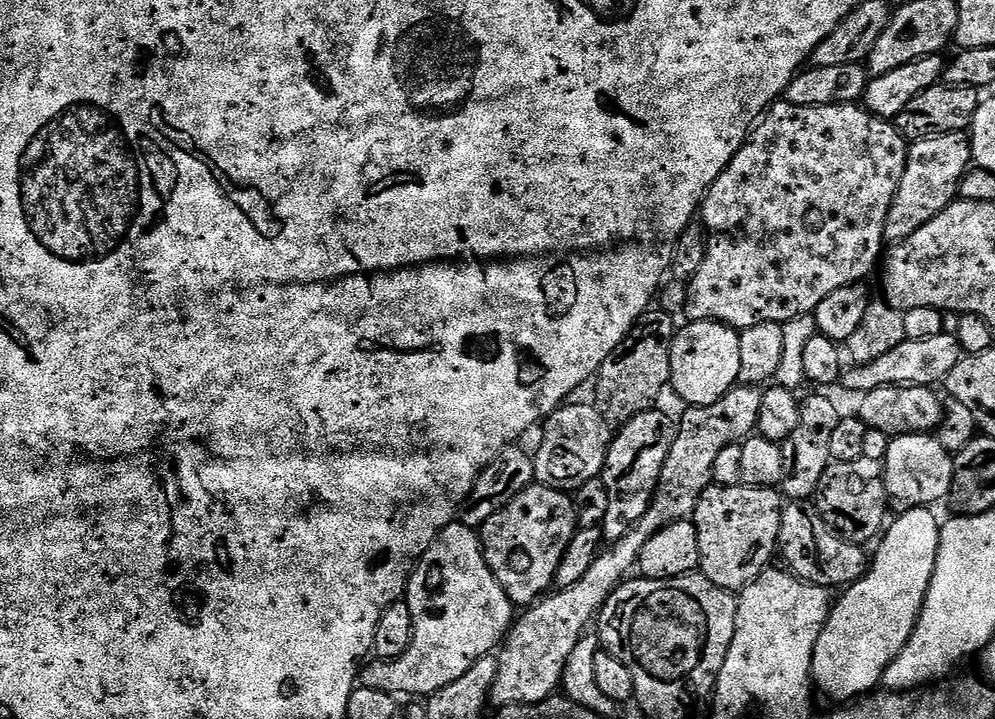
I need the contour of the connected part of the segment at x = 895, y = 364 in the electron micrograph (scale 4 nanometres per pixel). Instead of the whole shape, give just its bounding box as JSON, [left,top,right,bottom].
[842,332,961,394]

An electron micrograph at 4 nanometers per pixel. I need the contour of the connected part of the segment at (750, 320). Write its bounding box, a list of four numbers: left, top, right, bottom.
[683,102,910,329]

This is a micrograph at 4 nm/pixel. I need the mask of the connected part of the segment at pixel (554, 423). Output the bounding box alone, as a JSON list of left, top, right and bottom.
[534,403,613,493]

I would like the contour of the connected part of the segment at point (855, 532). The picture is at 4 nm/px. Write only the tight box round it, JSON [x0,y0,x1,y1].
[814,456,890,546]

